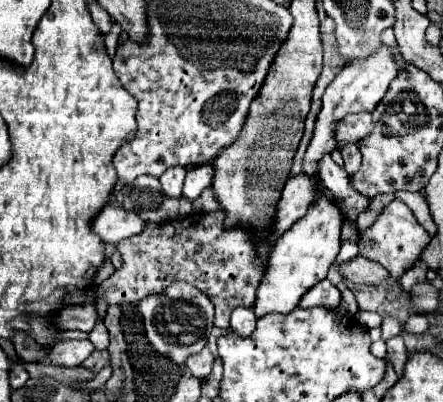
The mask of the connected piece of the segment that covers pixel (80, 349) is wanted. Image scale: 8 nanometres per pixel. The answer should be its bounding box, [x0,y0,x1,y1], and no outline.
[42,340,94,366]

